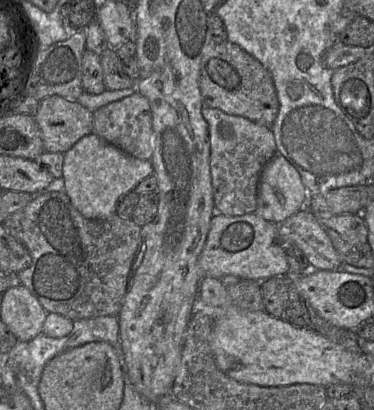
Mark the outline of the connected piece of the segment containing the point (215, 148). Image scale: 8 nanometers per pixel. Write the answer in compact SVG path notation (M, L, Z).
M203 106L202 116L208 124L215 212L225 216L242 216L256 212L261 171L277 153L272 131L265 125L215 108Z

